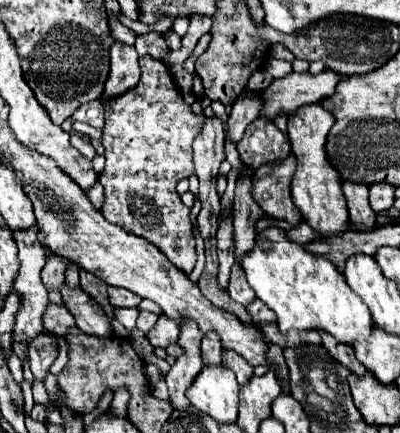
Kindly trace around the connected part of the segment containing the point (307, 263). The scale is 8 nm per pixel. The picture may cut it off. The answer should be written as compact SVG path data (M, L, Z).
M270 226L258 234L258 242L244 258L242 270L256 298L276 312L282 334L288 334L288 330L324 330L338 342L352 344L366 340L372 332L374 322L368 306L346 286L336 266L324 256L314 256L290 242L278 226Z

